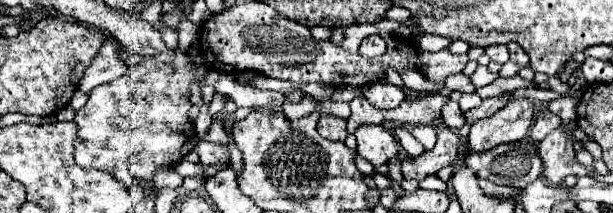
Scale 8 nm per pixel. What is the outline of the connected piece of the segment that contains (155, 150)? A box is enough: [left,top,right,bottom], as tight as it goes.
[74,50,206,194]

